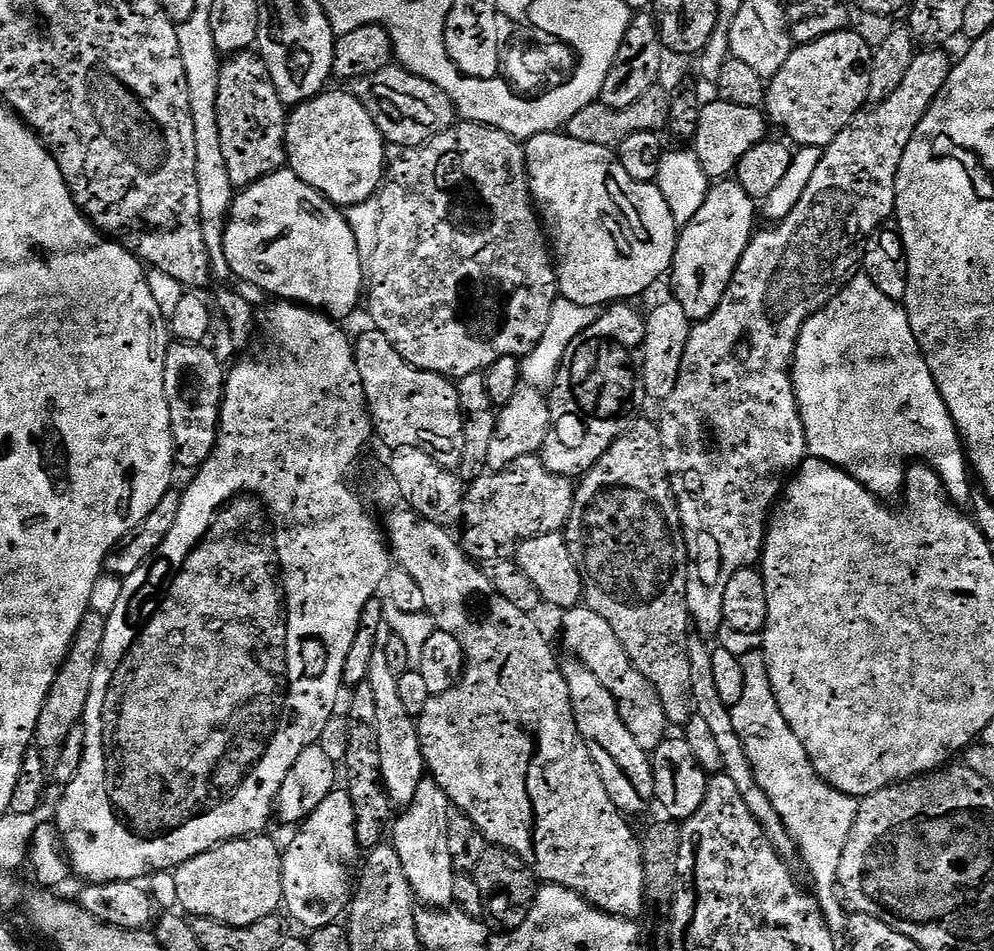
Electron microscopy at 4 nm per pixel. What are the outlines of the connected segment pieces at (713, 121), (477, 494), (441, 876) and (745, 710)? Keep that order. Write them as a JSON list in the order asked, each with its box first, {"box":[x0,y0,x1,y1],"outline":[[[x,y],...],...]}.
[{"box":[692,100,768,180],"outline":[[[721,100],[714,101],[699,111],[696,133],[692,137],[692,150],[699,160],[699,165],[710,180],[725,179],[736,168],[737,162],[754,145],[765,141],[768,120],[761,109],[734,106]]]},{"box":[458,455,574,563],"outline":[[[539,455],[523,456],[500,472],[489,471],[478,479],[471,481],[461,499],[460,515],[462,514],[462,536],[458,542],[460,550],[475,563],[490,562],[506,550],[515,549],[523,540],[538,538],[542,534],[554,534],[563,529],[572,509],[574,484],[569,477],[556,476],[547,472]]]},{"box":[390,786,454,910],"outline":[[[424,786],[401,811],[404,813],[397,818],[396,825],[394,820],[390,828],[390,843],[402,862],[402,870],[412,887],[413,897],[432,910],[442,910],[452,904],[451,884],[454,871],[449,855],[444,852],[449,811],[448,797],[435,786]]]},{"box":[731,659,858,884],"outline":[[[763,659],[744,660],[744,689],[742,698],[738,703],[731,705],[731,722],[736,731],[741,746],[744,747],[745,756],[752,769],[753,778],[757,787],[764,792],[769,806],[775,812],[779,827],[788,831],[790,839],[796,843],[800,856],[804,859],[806,867],[812,871],[812,876],[818,883],[824,884],[835,881],[838,862],[842,856],[842,850],[848,841],[850,830],[856,821],[858,800],[855,796],[846,796],[836,788],[821,780],[820,775],[814,770],[811,760],[800,745],[799,738],[788,729],[788,724],[782,718],[782,714],[776,705],[776,699],[772,697],[772,687],[768,681],[768,672],[764,668]]]}]

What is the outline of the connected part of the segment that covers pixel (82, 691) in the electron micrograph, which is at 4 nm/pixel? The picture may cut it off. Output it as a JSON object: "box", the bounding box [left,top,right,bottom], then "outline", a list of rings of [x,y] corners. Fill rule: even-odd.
{"box":[34,610,105,765],"outline":[[[91,610],[82,618],[80,628],[68,651],[68,657],[58,670],[55,682],[50,686],[46,702],[42,706],[42,714],[36,723],[34,737],[35,751],[44,759],[45,765],[52,763],[60,756],[60,747],[68,740],[72,731],[77,731],[78,725],[84,719],[84,707],[90,698],[90,686],[94,682],[96,663],[100,661],[100,647],[104,637],[105,617]]]}

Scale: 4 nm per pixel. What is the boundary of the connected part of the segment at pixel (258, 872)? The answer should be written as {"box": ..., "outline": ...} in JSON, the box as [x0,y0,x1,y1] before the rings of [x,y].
{"box":[172,834,284,928],"outline":[[[268,834],[246,836],[242,840],[227,840],[225,844],[206,850],[174,869],[173,876],[176,877],[173,878],[172,884],[176,887],[176,900],[185,908],[183,911],[192,918],[216,920],[232,928],[245,928],[254,922],[262,922],[262,918],[277,915],[284,903],[281,857],[281,849],[276,849],[275,842]]]}

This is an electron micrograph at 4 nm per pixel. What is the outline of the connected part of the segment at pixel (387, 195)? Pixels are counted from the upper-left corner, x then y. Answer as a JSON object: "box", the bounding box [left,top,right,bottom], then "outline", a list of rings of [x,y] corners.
{"box":[366,122,558,378],"outline":[[[460,122],[455,126],[448,128],[442,134],[438,134],[434,138],[430,138],[425,144],[419,144],[417,148],[406,148],[399,153],[400,157],[396,161],[387,165],[384,179],[381,183],[378,193],[378,218],[377,218],[377,241],[371,246],[366,256],[366,308],[368,304],[368,312],[372,315],[371,327],[379,332],[383,339],[387,340],[388,345],[393,348],[397,354],[407,362],[411,368],[417,368],[419,372],[437,372],[440,376],[449,378],[459,378],[469,376],[475,372],[483,373],[494,362],[498,362],[498,358],[506,358],[514,356],[523,358],[528,352],[534,350],[542,334],[545,333],[546,326],[552,317],[552,306],[558,299],[558,289],[556,287],[556,274],[554,271],[554,260],[550,255],[550,244],[546,239],[546,233],[540,223],[540,217],[534,207],[532,193],[528,190],[528,175],[524,166],[524,153],[521,145],[512,137],[506,135],[502,130],[497,128],[485,128],[482,124],[473,124],[471,122]]]}

